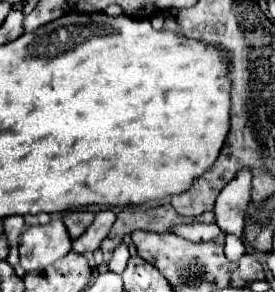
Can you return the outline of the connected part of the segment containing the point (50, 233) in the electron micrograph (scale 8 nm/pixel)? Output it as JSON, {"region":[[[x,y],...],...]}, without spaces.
{"region":[[[55,218],[45,226],[31,226],[21,234],[21,266],[27,272],[41,270],[43,266],[63,258],[63,254],[71,250],[71,244],[73,240],[69,238],[61,218]]]}

